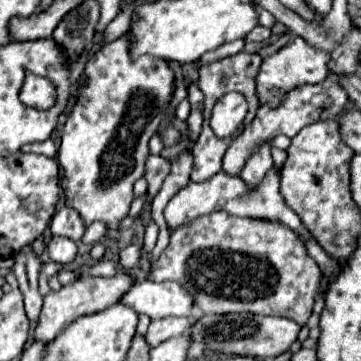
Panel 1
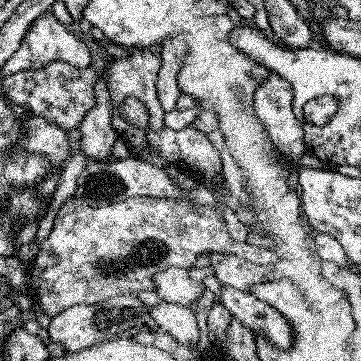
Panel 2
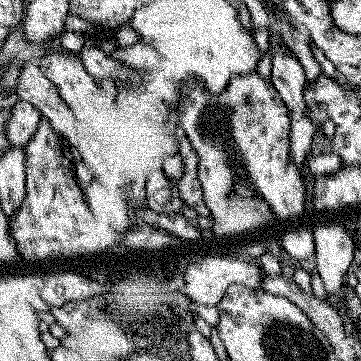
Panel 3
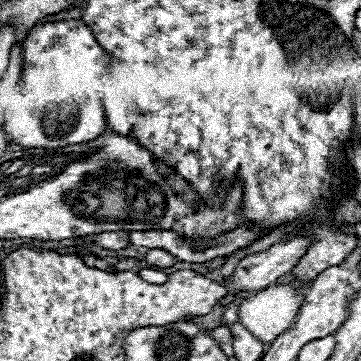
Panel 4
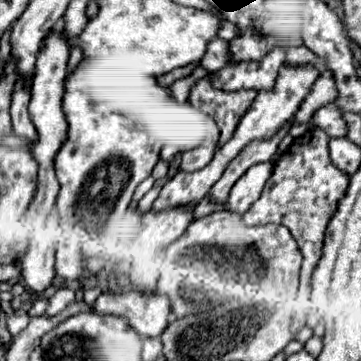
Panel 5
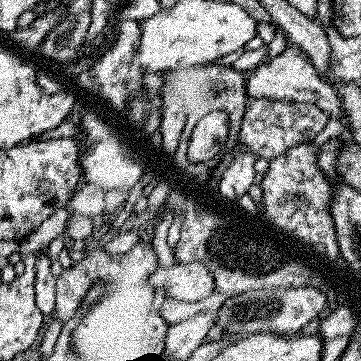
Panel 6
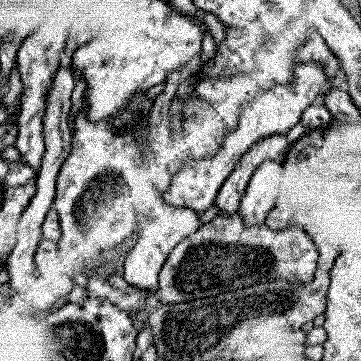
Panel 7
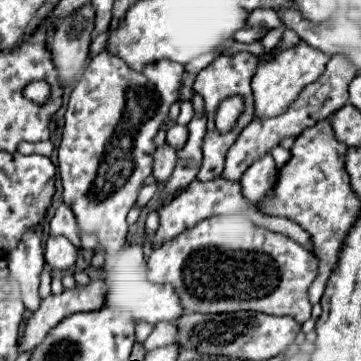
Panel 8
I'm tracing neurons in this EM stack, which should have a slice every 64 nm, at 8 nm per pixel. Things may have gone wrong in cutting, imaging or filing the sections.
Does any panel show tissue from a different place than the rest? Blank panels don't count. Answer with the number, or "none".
4

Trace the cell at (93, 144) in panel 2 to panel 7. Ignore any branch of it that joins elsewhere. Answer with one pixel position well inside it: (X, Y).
(264, 190)

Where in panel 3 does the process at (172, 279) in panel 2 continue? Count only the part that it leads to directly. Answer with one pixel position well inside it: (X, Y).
(205, 283)

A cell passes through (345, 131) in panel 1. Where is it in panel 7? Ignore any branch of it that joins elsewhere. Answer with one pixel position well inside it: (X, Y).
(338, 103)

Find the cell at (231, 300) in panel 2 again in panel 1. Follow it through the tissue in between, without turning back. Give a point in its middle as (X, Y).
(78, 358)

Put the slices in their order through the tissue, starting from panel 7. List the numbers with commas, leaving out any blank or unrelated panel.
7, 5, 3, 8, 1, 6, 2

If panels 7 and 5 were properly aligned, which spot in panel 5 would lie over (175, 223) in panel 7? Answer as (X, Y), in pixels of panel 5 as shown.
(158, 233)

